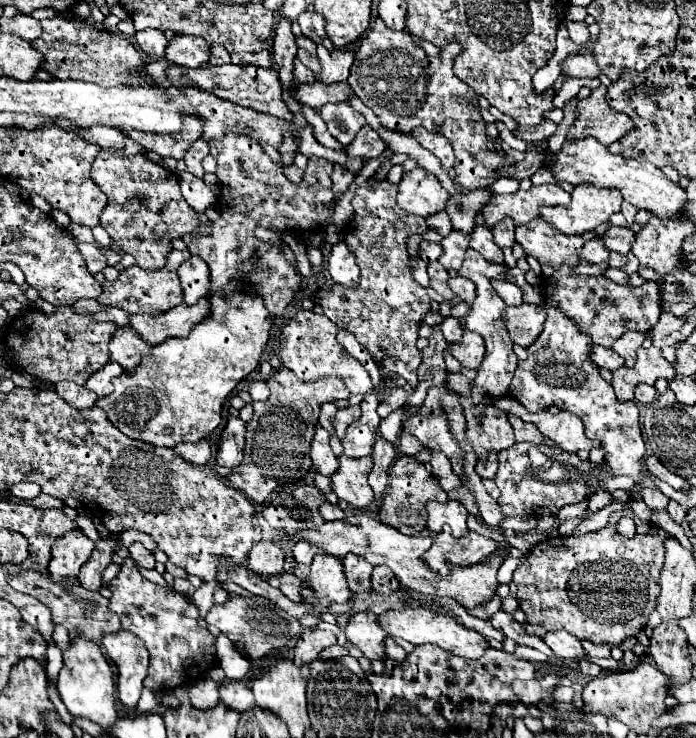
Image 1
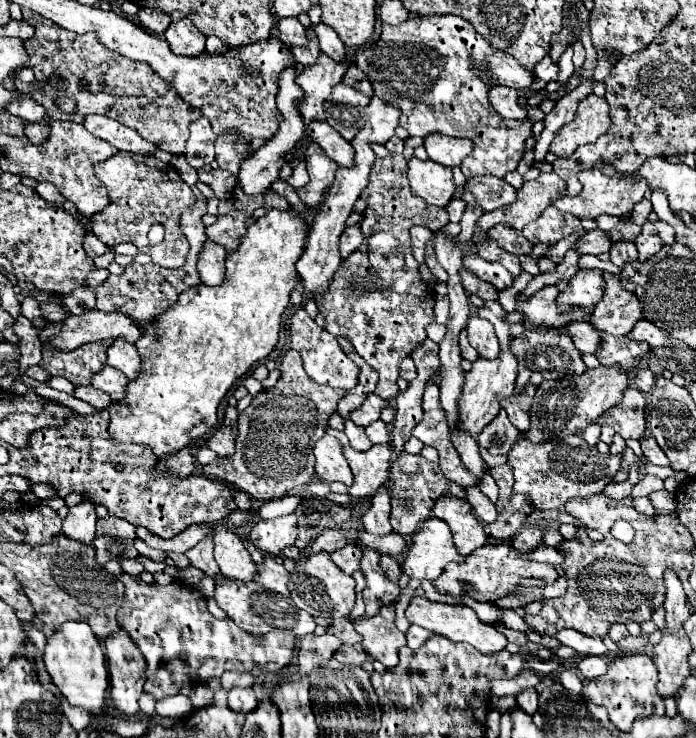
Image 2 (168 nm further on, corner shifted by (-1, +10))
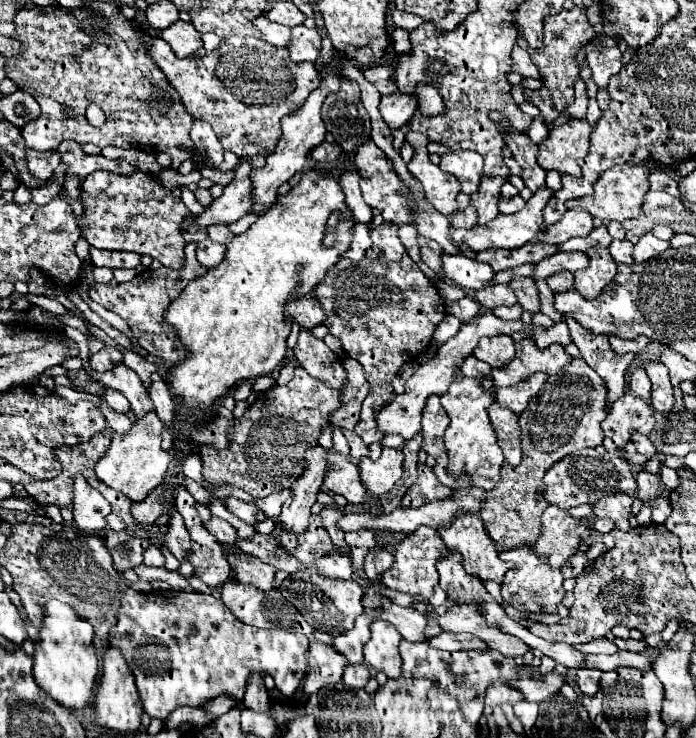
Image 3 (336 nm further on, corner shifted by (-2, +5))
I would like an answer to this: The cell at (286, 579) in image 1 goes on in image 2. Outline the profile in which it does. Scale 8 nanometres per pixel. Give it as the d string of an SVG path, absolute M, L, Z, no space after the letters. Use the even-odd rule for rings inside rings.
M268 554L264 556L262 564L256 564L256 576L254 576L254 582L258 582L260 586L268 588L270 592L278 592L282 596L288 596L288 580L290 580L290 572L284 570L282 562L280 560L274 560L270 558Z

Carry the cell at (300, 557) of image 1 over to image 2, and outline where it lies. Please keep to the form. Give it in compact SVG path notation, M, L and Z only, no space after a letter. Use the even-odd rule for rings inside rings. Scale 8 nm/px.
M325 528L322 536L316 538L312 544L310 544L310 550L312 552L334 552L334 550L340 550L348 544L348 538L342 530L338 528Z

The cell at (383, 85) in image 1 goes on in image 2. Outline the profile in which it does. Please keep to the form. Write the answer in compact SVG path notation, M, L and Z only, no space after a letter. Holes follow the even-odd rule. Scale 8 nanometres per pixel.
M416 16L406 20L400 26L390 26L382 24L382 32L376 42L370 42L368 46L360 48L354 54L354 64L368 74L374 94L380 96L386 104L394 104L396 108L402 110L400 116L400 126L408 130L410 136L430 136L430 134L446 134L446 136L456 136L456 138L470 138L474 142L474 152L462 162L462 172L466 178L476 178L476 176L496 176L504 178L508 172L516 170L524 148L526 140L532 136L532 120L506 120L502 118L490 104L490 84L480 80L470 64L472 60L494 60L494 86L510 86L510 88L526 88L532 86L534 74L522 68L512 56L492 48L472 24L468 24L460 16Z

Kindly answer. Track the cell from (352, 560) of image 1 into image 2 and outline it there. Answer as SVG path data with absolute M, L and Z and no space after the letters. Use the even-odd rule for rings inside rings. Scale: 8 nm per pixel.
M348 544L348 546L344 546L342 550L332 552L332 554L330 554L330 558L332 558L332 562L334 562L342 572L352 574L354 570L358 570L358 568L360 568L362 552L360 552L360 548L358 548L358 546Z

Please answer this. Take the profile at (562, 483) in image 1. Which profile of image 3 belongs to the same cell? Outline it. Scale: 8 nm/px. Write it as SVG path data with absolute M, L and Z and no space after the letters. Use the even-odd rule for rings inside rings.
M583 449L581 453L573 453L557 461L545 473L543 485L545 485L545 491L541 491L541 495L545 497L545 501L561 509L593 503L593 501L599 501L601 497L607 497L609 493L635 493L637 491L637 481L633 477L631 465L625 459L611 455L611 453L599 455L595 449Z

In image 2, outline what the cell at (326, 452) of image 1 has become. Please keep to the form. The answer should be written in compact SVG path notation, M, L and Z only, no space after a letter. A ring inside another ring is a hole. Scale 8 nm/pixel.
M324 434L316 446L314 446L314 456L316 456L316 476L326 482L342 482L346 486L352 486L352 472L342 456L342 446L334 436Z

